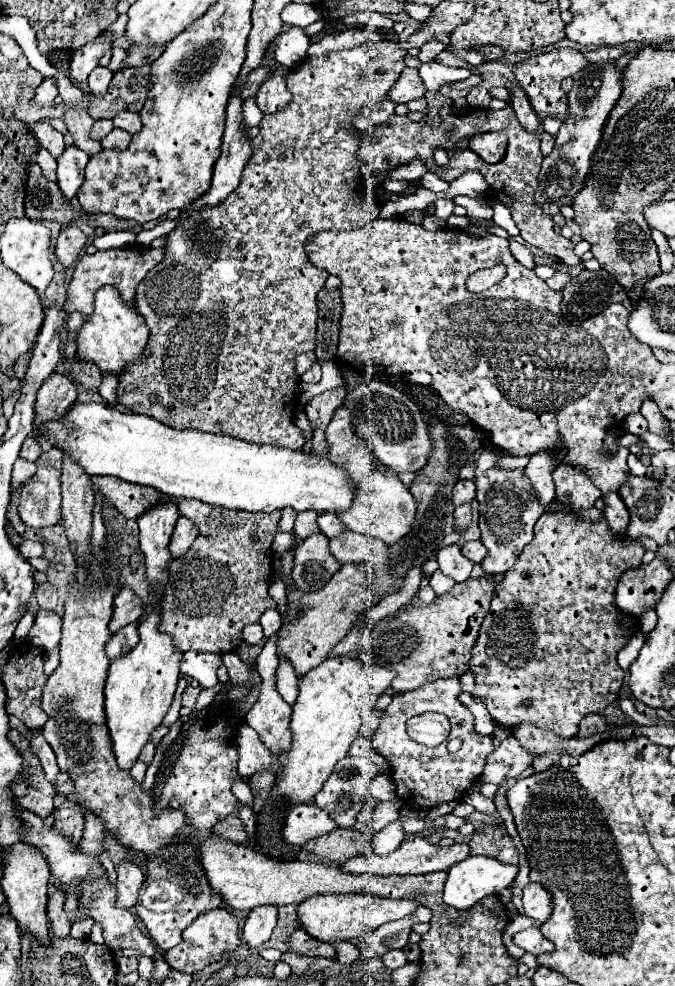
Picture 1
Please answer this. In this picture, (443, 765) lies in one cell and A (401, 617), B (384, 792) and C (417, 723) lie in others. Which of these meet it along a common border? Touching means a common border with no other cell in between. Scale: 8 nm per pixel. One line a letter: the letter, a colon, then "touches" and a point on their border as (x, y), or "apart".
A: touches (428, 682)
B: touches (393, 783)
C: touches (424, 713)

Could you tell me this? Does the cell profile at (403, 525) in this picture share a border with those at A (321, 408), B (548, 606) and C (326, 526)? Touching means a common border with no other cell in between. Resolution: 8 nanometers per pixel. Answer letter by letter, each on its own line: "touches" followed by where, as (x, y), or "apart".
A: touches (332, 415)
B: apart
C: touches (341, 521)

